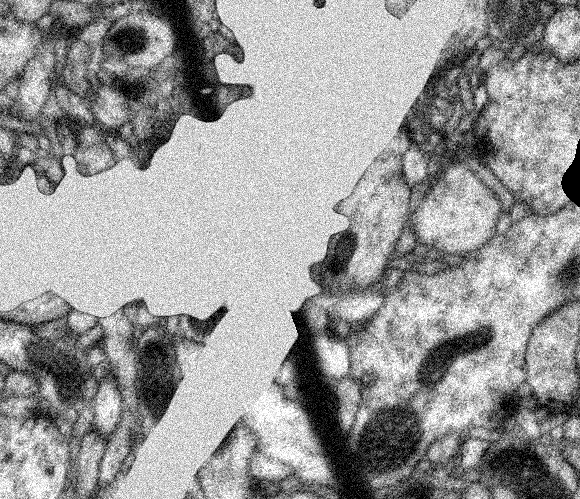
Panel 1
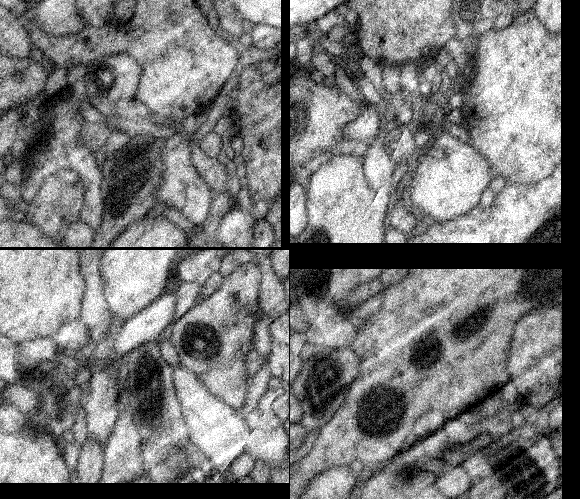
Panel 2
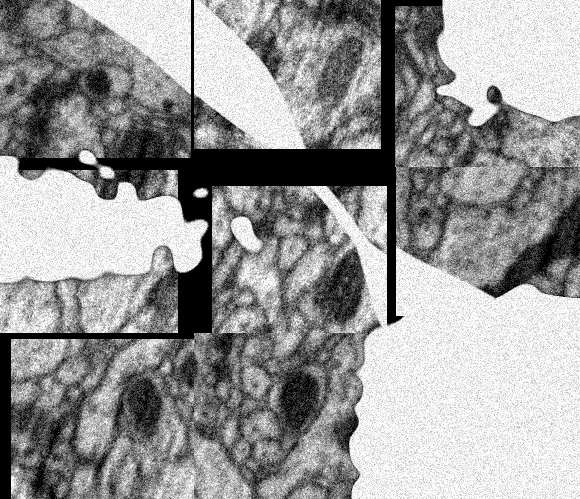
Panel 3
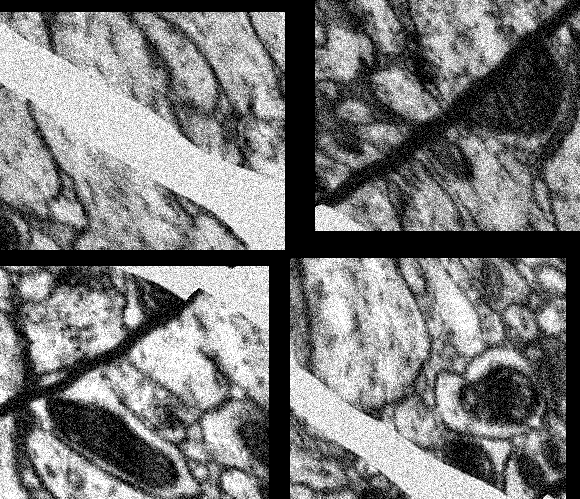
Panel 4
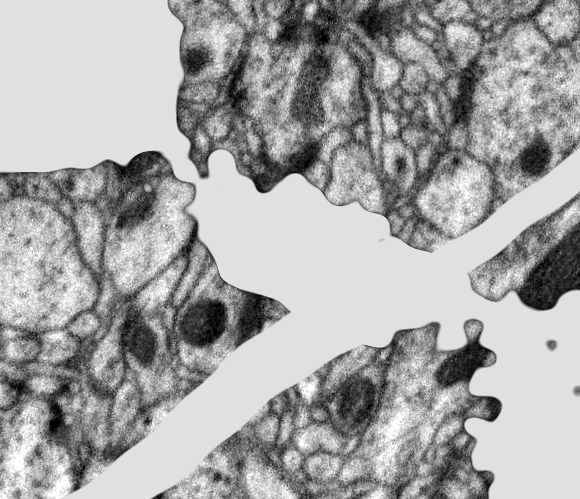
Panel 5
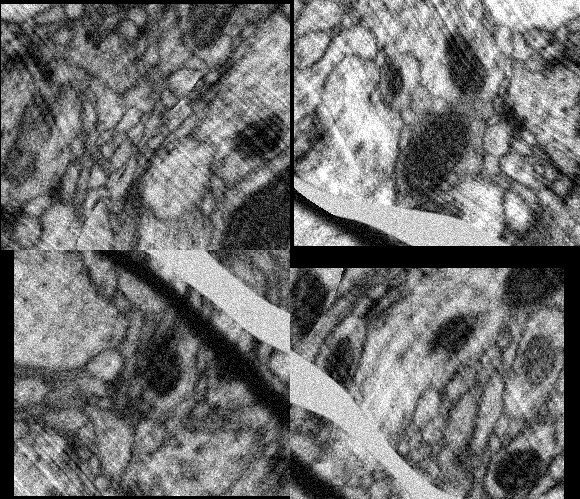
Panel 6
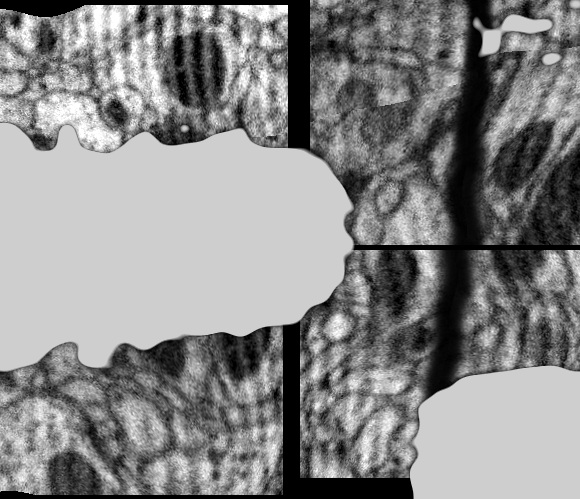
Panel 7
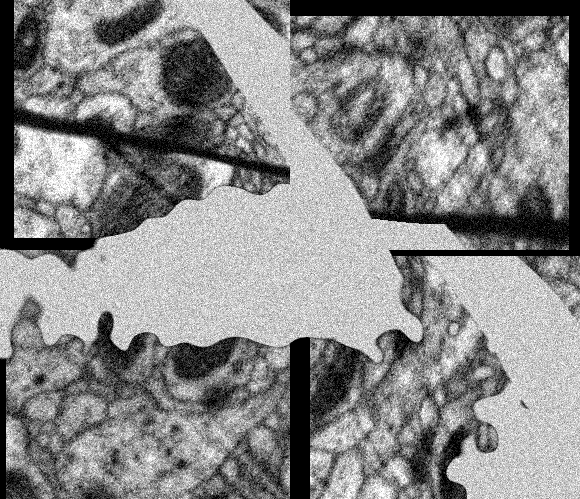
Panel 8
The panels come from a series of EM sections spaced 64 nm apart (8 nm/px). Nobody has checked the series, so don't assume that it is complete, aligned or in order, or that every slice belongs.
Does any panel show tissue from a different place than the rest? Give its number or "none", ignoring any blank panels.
4

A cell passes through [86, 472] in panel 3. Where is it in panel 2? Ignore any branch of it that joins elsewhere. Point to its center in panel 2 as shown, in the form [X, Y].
[91, 466]

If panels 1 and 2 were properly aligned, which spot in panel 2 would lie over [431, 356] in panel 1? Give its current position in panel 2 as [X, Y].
[425, 340]

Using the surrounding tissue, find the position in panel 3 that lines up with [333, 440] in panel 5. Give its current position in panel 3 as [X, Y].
[280, 430]

